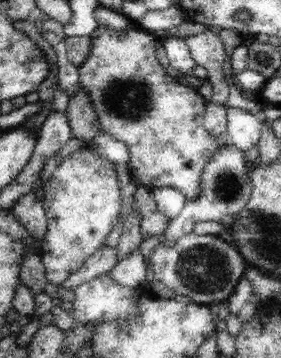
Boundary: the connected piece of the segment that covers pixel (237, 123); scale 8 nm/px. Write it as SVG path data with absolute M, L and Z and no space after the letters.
M230 107L227 113L227 129L217 141L220 144L232 144L242 153L257 146L260 143L260 129L262 129L260 119L246 109L238 109L238 107Z

